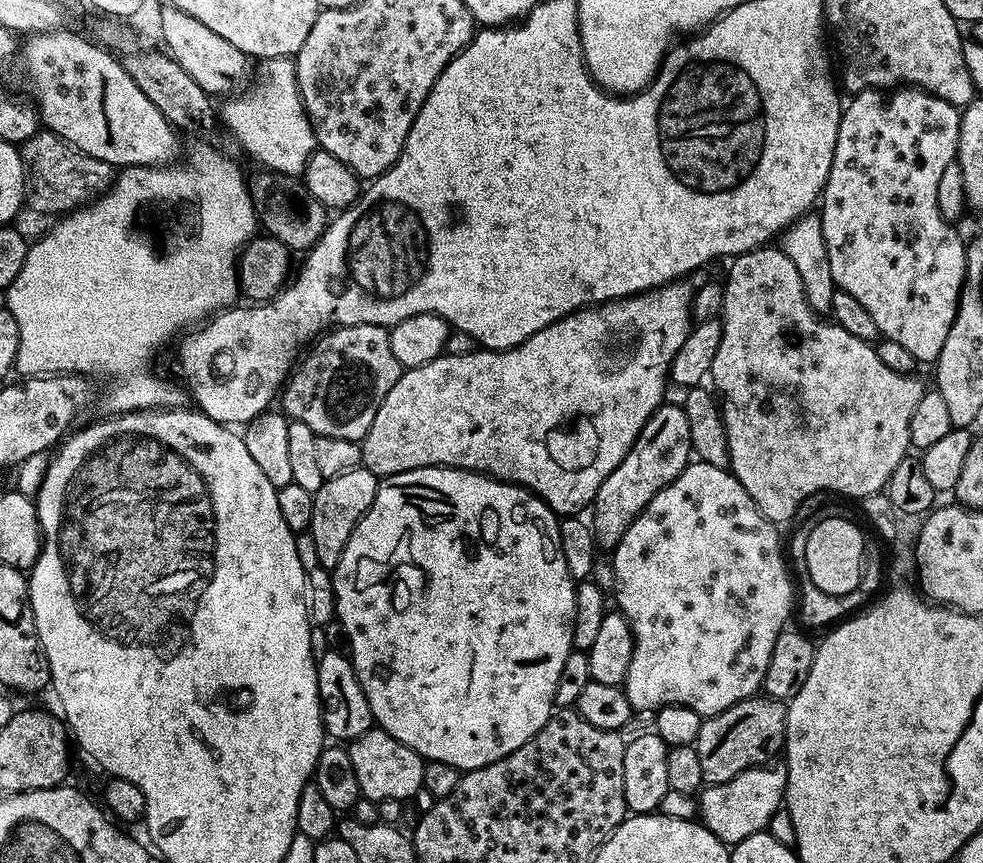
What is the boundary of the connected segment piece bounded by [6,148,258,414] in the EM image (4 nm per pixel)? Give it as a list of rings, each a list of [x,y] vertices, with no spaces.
[[[208,148],[205,152],[196,152],[192,156],[192,164],[200,168],[195,172],[192,168],[171,169],[172,176],[164,180],[165,188],[160,184],[152,184],[142,192],[132,192],[133,173],[128,170],[115,177],[114,183],[107,192],[96,197],[95,200],[61,215],[55,221],[56,224],[37,244],[33,243],[26,254],[26,262],[22,262],[22,270],[18,278],[6,289],[8,296],[7,311],[12,313],[14,322],[18,322],[18,354],[16,355],[15,371],[24,378],[35,378],[45,374],[79,374],[89,378],[105,376],[112,380],[108,384],[108,404],[113,413],[143,412],[145,410],[159,410],[162,408],[175,408],[183,405],[186,400],[186,392],[179,383],[171,384],[170,381],[160,381],[152,373],[152,355],[175,334],[179,328],[187,329],[197,322],[207,321],[225,308],[233,307],[237,303],[238,283],[237,265],[234,263],[234,253],[241,246],[248,243],[258,232],[257,214],[252,198],[246,187],[246,172],[236,168],[232,160],[224,160],[224,156],[216,148]]]

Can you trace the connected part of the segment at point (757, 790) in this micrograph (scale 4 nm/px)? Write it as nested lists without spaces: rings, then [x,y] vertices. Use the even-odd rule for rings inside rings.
[[[776,767],[751,768],[730,778],[730,782],[707,785],[698,796],[699,823],[706,825],[723,844],[729,846],[750,838],[750,834],[765,831],[770,818],[781,811],[788,781],[787,767]]]

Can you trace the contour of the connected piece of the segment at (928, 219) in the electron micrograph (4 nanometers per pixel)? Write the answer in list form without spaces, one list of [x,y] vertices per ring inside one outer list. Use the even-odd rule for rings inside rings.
[[[901,86],[895,90],[869,90],[855,93],[852,100],[843,105],[838,126],[838,142],[834,146],[834,162],[828,175],[828,181],[822,193],[822,203],[818,215],[822,222],[822,234],[826,238],[826,254],[832,259],[832,273],[839,291],[854,294],[862,306],[866,306],[870,318],[874,318],[874,326],[878,326],[880,336],[886,340],[898,342],[904,349],[910,350],[918,362],[935,362],[940,359],[942,342],[946,342],[946,334],[950,334],[950,326],[956,317],[960,291],[964,285],[966,274],[965,237],[955,232],[953,225],[938,210],[938,181],[946,166],[954,163],[958,150],[958,134],[960,133],[961,109],[957,105],[946,102],[934,94],[925,92],[923,88]]]

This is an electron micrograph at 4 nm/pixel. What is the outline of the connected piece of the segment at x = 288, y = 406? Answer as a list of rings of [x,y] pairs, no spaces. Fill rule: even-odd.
[[[345,324],[323,333],[303,353],[282,389],[284,415],[289,420],[306,422],[316,436],[363,441],[370,422],[374,422],[374,414],[378,414],[378,406],[382,406],[382,398],[390,394],[390,386],[398,382],[402,371],[398,358],[394,358],[394,350],[390,350],[388,333],[389,329],[383,324]]]

